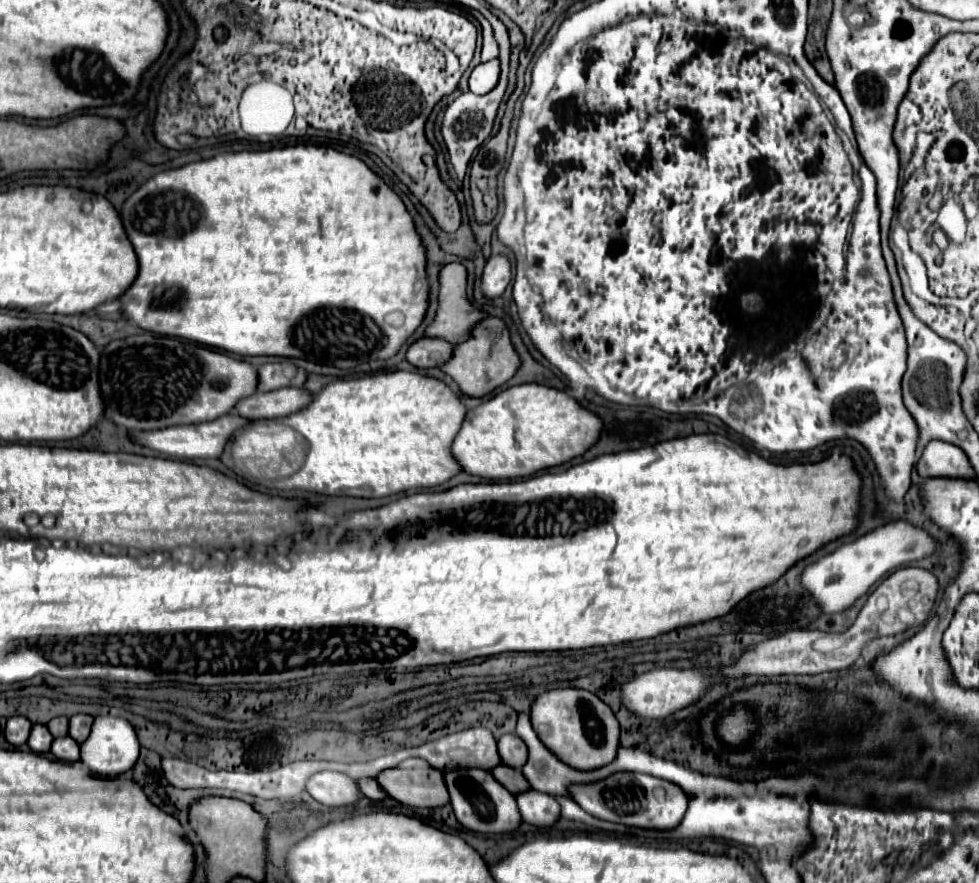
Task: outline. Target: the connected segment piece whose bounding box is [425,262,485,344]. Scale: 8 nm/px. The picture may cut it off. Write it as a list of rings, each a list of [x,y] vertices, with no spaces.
[[[447,264],[441,268],[439,272],[439,308],[437,308],[437,314],[433,318],[433,322],[425,328],[425,336],[433,336],[433,338],[441,338],[441,340],[447,340],[451,344],[459,344],[463,342],[469,332],[471,332],[471,326],[481,320],[485,314],[475,310],[469,300],[467,300],[467,294],[465,294],[465,286],[467,286],[467,270],[463,264]]]

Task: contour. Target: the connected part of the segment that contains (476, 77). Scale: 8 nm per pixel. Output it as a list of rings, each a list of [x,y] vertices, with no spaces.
[[[495,58],[491,62],[475,66],[469,78],[469,90],[473,94],[487,94],[491,88],[495,88],[497,80],[499,80],[499,60]]]

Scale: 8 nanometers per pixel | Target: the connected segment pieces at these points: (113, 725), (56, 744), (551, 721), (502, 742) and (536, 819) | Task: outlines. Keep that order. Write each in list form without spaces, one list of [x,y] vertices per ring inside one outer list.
[[[97,716],[89,738],[81,744],[81,762],[97,776],[115,778],[135,766],[139,758],[139,740],[133,726],[125,718],[117,716]]]
[[[61,736],[53,740],[51,752],[55,758],[63,760],[63,762],[75,762],[79,760],[79,744],[71,738],[71,736]]]
[[[551,688],[531,704],[531,724],[557,758],[575,770],[595,770],[609,764],[619,748],[619,722],[611,708],[581,688]]]
[[[503,734],[497,740],[501,760],[511,768],[521,768],[527,762],[527,746],[517,734]]]
[[[527,790],[515,796],[519,812],[523,822],[535,824],[535,826],[551,826],[559,818],[559,804],[555,802],[553,796],[537,792],[537,790]]]

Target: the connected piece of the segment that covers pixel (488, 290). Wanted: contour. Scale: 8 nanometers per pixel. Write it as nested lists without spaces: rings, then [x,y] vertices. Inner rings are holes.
[[[491,256],[485,264],[483,278],[481,278],[481,292],[485,298],[493,300],[503,294],[505,286],[511,280],[511,266],[505,256]]]

